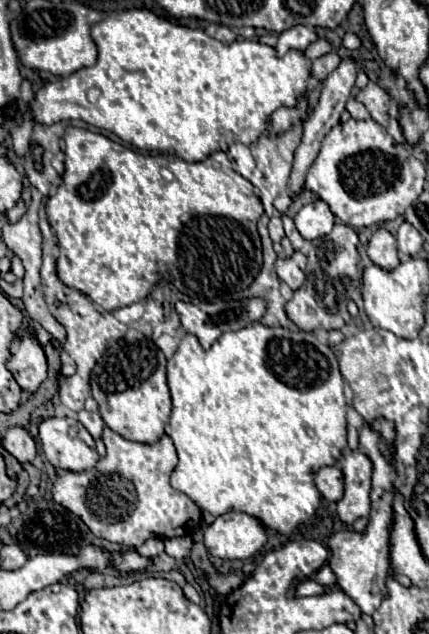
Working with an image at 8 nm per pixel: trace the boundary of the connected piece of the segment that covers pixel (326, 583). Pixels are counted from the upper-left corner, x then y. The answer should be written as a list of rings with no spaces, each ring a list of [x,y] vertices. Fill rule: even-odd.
[[[323,565],[323,567],[313,575],[313,579],[315,579],[317,583],[321,583],[323,587],[335,587],[335,585],[337,585],[337,579],[335,579],[335,575],[333,575],[333,571],[331,571],[329,565]]]

